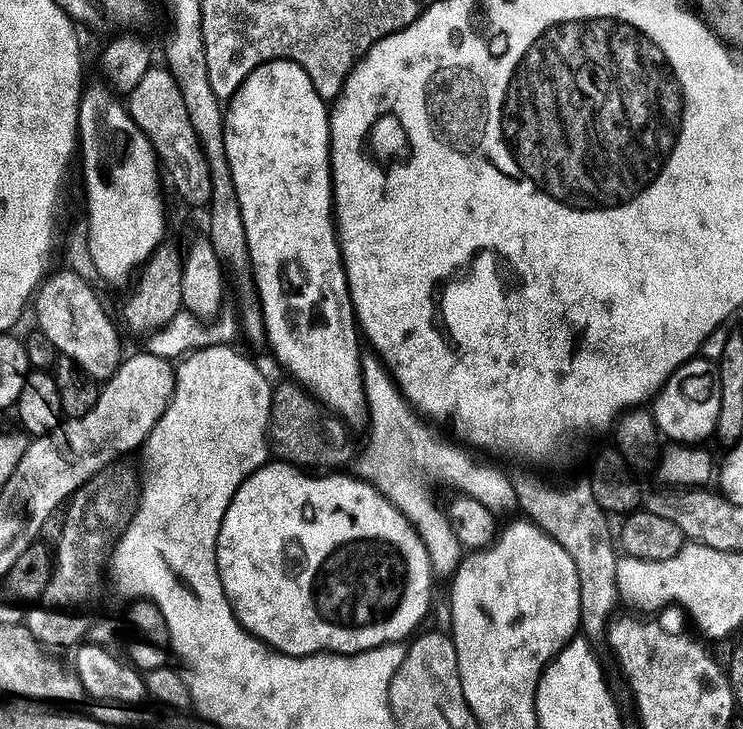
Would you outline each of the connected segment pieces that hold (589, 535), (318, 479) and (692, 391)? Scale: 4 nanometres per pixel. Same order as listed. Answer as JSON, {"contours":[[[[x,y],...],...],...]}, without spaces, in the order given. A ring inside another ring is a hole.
{"contours":[[[[520,476],[515,477],[514,483],[519,511],[554,538],[570,558],[574,558],[574,570],[578,570],[582,594],[582,632],[589,641],[596,642],[599,636],[601,639],[607,633],[608,625],[617,615],[616,607],[622,604],[618,590],[618,562],[621,557],[614,539],[614,528],[608,525],[609,513],[598,506],[598,498],[594,498],[594,490],[588,482],[576,484],[573,488],[551,488],[536,476]]],[[[269,462],[263,468],[259,468],[249,480],[242,482],[242,486],[234,494],[234,502],[230,502],[230,510],[226,510],[226,518],[218,534],[216,551],[216,561],[222,586],[226,590],[226,598],[241,626],[255,640],[262,641],[275,652],[281,652],[283,656],[357,656],[360,652],[369,652],[387,644],[404,644],[409,638],[417,635],[416,627],[427,618],[428,611],[432,608],[434,573],[430,554],[426,554],[422,538],[414,530],[412,523],[381,492],[359,478],[351,480],[344,475],[348,474],[305,474],[290,464]]],[[[703,358],[682,365],[654,401],[654,415],[661,437],[668,439],[669,436],[669,441],[677,445],[700,446],[704,444],[703,440],[711,441],[718,426],[718,410],[722,410],[720,369],[713,361]]]]}

